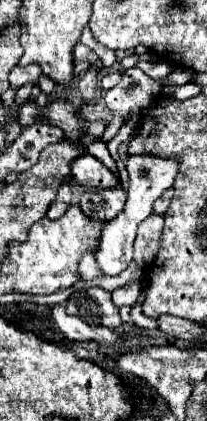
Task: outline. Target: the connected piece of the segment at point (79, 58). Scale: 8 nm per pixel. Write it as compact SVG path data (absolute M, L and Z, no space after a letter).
M80 43L74 47L74 77L82 75L90 63L98 63L98 67L102 69L102 63L100 59L88 49L88 47L82 47Z

